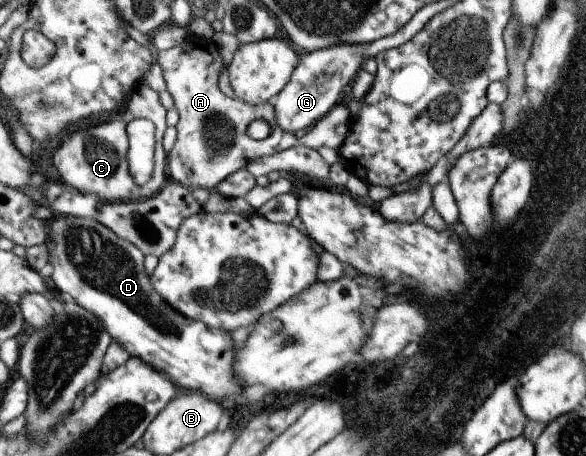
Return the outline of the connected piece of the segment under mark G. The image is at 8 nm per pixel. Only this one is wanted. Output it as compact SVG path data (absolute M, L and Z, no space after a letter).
M334 45L314 53L304 52L302 64L273 100L278 127L288 133L296 133L301 129L308 131L337 108L344 87L353 84L365 66L364 49L366 45Z

